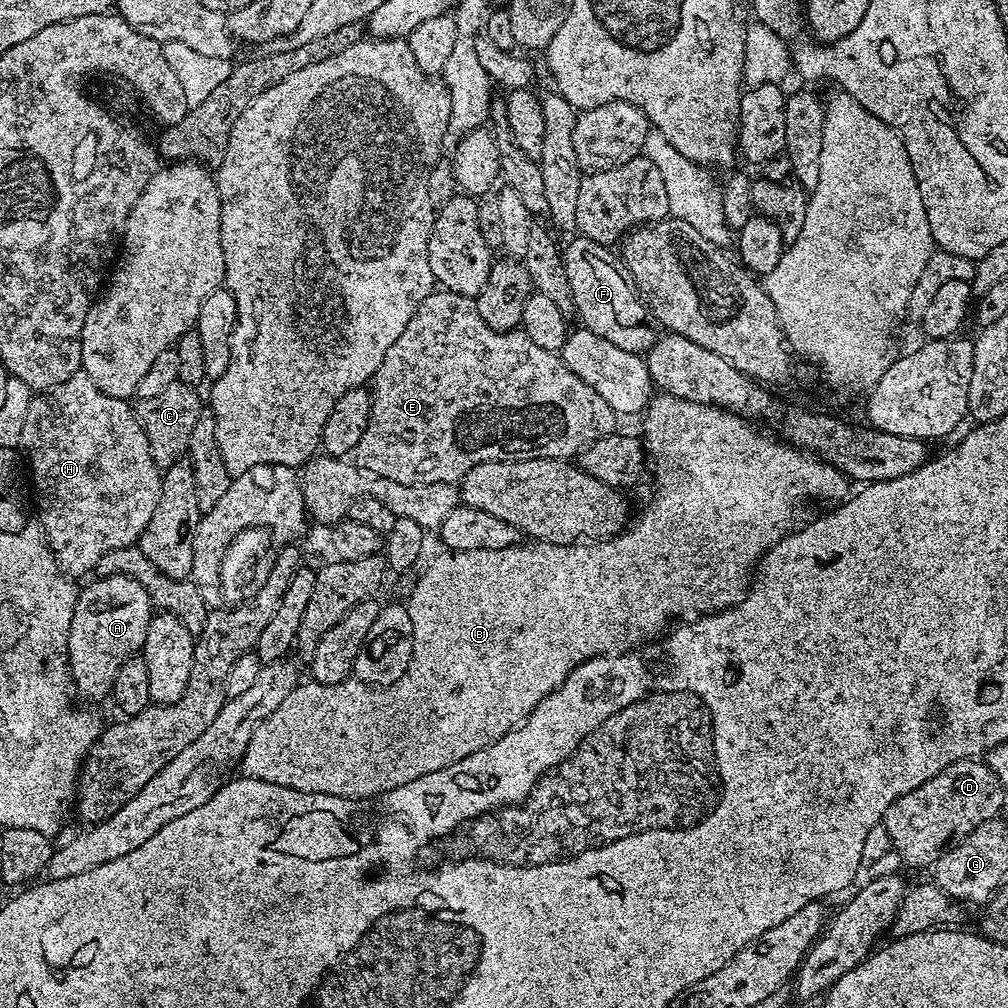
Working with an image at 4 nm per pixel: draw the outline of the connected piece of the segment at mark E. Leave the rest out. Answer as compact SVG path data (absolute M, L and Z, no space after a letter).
M434 290L414 310L414 318L406 322L406 330L398 334L394 346L386 350L386 358L378 366L374 379L370 384L372 393L372 414L366 426L366 434L358 442L354 453L355 463L368 472L378 474L382 478L394 478L394 482L407 484L429 484L430 482L446 482L456 484L464 479L464 475L474 466L482 466L482 462L495 460L529 460L530 458L550 458L551 460L571 461L579 457L581 450L589 448L594 442L613 435L617 431L616 420L618 413L574 370L565 366L563 359L550 350L542 350L542 346L530 342L530 338L523 330L510 332L495 332L482 322L482 314L478 314L473 297L463 296L457 292Z

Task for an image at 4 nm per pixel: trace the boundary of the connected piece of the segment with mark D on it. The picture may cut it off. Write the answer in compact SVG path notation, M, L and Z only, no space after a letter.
M969 758L959 760L946 766L934 778L930 778L922 786L910 791L909 794L899 796L887 808L881 824L890 834L892 848L898 851L901 863L905 867L927 869L937 860L947 844L957 835L956 831L966 825L972 818L993 819L1006 796L1006 789L1000 785L1000 779L990 770L985 761Z

